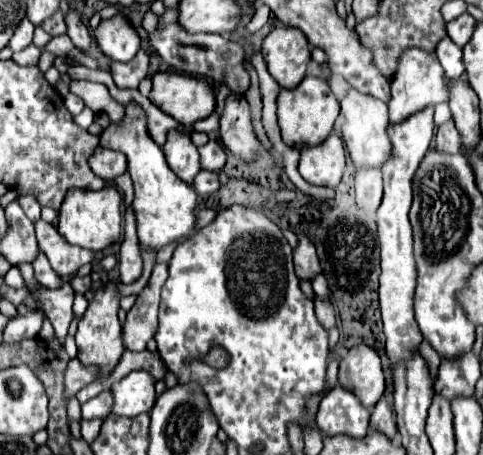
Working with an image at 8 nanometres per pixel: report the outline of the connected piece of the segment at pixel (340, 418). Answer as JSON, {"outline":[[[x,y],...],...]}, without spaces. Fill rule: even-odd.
{"outline":[[[335,386],[327,394],[317,410],[317,426],[323,436],[347,434],[363,438],[369,426],[369,410],[357,400],[357,396],[343,386]]]}

